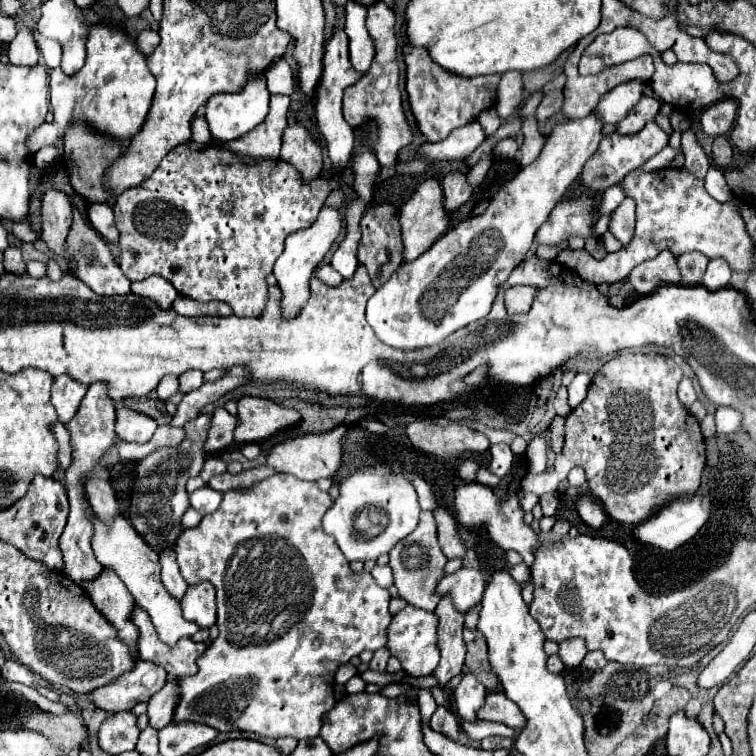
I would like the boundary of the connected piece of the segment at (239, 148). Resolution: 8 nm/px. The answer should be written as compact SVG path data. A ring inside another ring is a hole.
M272 96L266 120L260 126L256 126L252 134L240 138L240 142L230 142L226 146L236 154L248 154L254 158L278 158L282 134L288 126L286 122L288 104L290 104L288 96Z

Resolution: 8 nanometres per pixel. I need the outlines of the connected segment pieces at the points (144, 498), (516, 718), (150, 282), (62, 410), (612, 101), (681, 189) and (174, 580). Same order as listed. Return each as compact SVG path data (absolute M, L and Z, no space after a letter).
M198 414L196 420L184 424L184 440L176 448L160 448L136 464L136 482L134 494L138 500L132 500L128 518L132 520L134 530L144 538L144 542L154 550L174 548L178 536L182 534L182 516L190 508L186 494L186 482L190 476L198 476L206 460L204 442L212 424L212 414Z
M488 692L486 704L476 712L480 720L502 722L510 728L524 728L524 714L518 712L518 706L506 698L504 692Z
M152 276L152 278L144 278L140 282L132 282L132 292L138 296L154 300L162 310L170 308L174 298L176 298L174 286L170 286L170 282L166 278L160 278L160 276Z
M66 374L54 378L52 406L56 408L56 414L62 422L68 422L76 414L84 394L86 394L86 388L80 386L78 382L72 382L72 378L68 378Z
M642 82L620 84L612 88L612 92L604 94L604 98L600 98L594 112L602 124L616 124L630 112L630 108L640 100L642 94L644 94Z
M662 168L654 172L634 170L622 180L622 190L626 198L632 198L636 202L636 228L632 242L620 252L608 254L604 260L594 260L585 249L565 249L556 258L562 266L574 268L580 278L588 282L614 284L626 280L634 266L658 256L658 252L662 250L670 250L674 256L696 250L706 254L708 258L722 256L726 262L730 262L732 270L750 272L754 242L748 236L744 220L740 216L740 206L744 206L742 200L714 200L706 192L704 182L692 176L686 168Z
M168 550L168 554L160 554L160 564L162 564L162 584L166 586L168 594L172 594L172 598L176 600L182 600L188 584L184 582L184 578L180 578L174 550Z

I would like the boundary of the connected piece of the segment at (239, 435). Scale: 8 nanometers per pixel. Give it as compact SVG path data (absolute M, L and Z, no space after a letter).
M242 396L238 400L238 418L240 424L234 438L238 444L248 444L264 440L274 432L296 424L300 414L294 408L284 408L272 400Z

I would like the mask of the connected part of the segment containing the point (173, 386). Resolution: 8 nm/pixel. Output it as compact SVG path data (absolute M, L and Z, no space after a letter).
M168 376L168 378L164 378L164 380L158 384L156 392L158 392L158 398L160 398L160 400L168 400L170 396L174 396L174 394L178 392L178 376Z

